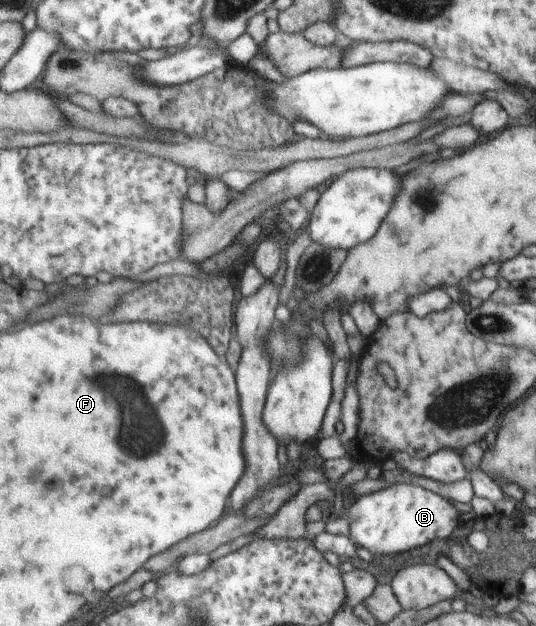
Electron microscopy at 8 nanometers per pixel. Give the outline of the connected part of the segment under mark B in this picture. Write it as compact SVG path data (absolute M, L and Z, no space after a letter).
M397 483L388 489L355 499L346 506L344 516L349 520L349 536L353 542L369 550L371 554L397 554L419 548L433 538L447 538L457 524L457 520L453 520L455 510L449 506L447 499L411 483Z

